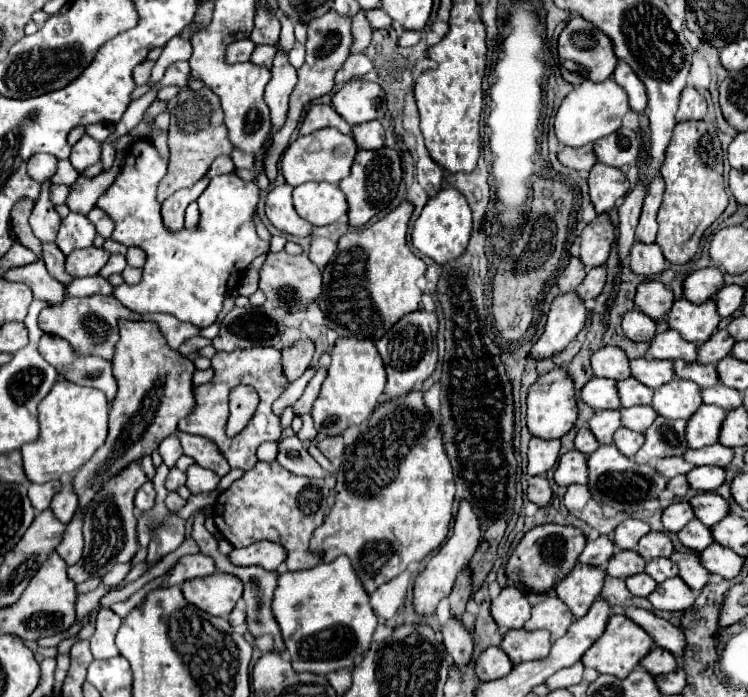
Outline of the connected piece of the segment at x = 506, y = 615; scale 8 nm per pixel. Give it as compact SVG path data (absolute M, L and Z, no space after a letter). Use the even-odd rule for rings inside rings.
M506 586L492 600L490 614L500 628L508 628L508 630L522 628L524 622L530 618L532 605L548 596L556 596L555 589L544 594L530 594L524 590L518 590L516 586Z

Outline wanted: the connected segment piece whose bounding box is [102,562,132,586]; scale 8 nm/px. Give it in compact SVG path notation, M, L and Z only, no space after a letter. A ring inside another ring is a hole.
M130 562L128 564L116 564L116 568L114 570L110 570L106 576L102 576L102 584L106 584L106 586L114 586L114 584L118 584L118 582L122 582L122 578L130 572Z

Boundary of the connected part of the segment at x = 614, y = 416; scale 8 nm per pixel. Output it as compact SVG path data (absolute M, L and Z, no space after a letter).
M608 410L608 412L596 412L590 422L590 432L600 444L612 444L614 432L622 426L620 422L620 412L618 410Z

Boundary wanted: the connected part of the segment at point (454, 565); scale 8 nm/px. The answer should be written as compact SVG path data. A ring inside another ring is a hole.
M460 500L458 514L456 514L454 526L452 526L452 536L448 536L444 540L444 544L440 546L440 550L432 556L432 560L428 562L428 566L418 574L418 578L414 582L414 610L418 614L432 614L436 610L438 602L444 596L450 594L458 572L464 568L464 564L470 562L474 550L478 548L478 542L480 542L480 520L474 514L470 502L468 500Z

